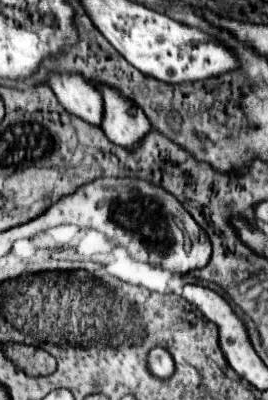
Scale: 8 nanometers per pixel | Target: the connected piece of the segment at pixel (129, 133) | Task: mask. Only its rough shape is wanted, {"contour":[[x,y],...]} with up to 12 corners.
{"contour":[[103,96],[103,132],[133,150],[151,130],[145,112],[119,96]]}

